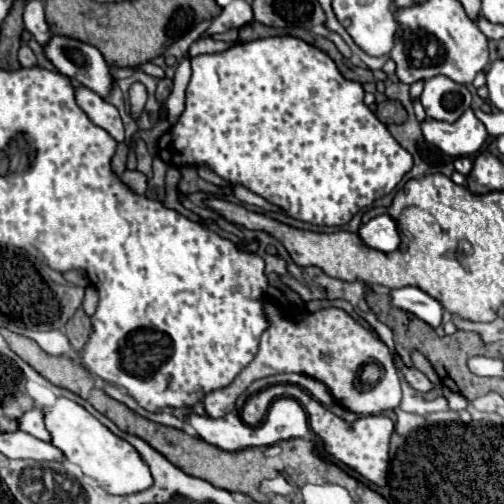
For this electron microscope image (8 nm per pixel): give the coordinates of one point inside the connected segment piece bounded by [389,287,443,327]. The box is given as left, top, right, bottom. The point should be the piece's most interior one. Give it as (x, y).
(411, 299)

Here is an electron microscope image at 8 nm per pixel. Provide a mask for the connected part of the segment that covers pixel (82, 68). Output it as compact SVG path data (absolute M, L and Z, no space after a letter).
M55 35L45 47L45 55L69 79L75 79L77 83L93 89L101 97L111 93L111 67L103 59L101 51L93 45Z

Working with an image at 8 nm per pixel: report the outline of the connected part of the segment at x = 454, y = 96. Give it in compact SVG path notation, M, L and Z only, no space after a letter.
M435 75L425 81L419 101L429 119L455 123L455 119L469 109L471 93L465 85L459 85L445 75Z

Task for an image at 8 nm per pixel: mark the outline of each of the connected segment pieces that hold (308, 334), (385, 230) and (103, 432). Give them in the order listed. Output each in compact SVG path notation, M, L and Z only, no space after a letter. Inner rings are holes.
M265 305L265 313L271 321L271 327L263 333L259 353L255 359L239 373L239 377L225 389L211 391L205 399L205 411L211 417L223 417L235 407L237 397L257 379L269 377L275 373L303 373L329 387L335 401L359 415L373 415L385 409L395 409L401 401L401 381L393 367L393 355L387 345L375 337L371 331L365 331L363 325L353 321L345 311L329 307L317 313L297 315L295 319L283 317L283 313L273 305ZM365 363L375 363L381 369L379 379L369 385L361 383L359 375Z
M387 213L377 215L369 223L361 225L357 235L361 237L365 247L377 249L377 251L383 251L383 253L395 251L401 243L397 221L391 219L391 215L387 215Z
M61 397L53 407L43 407L43 411L45 425L53 437L51 443L59 447L71 463L79 465L85 475L107 485L111 495L131 495L151 487L151 471L147 463L143 463L141 455L125 439L117 437L103 423L99 423L99 419L95 419L87 409Z

